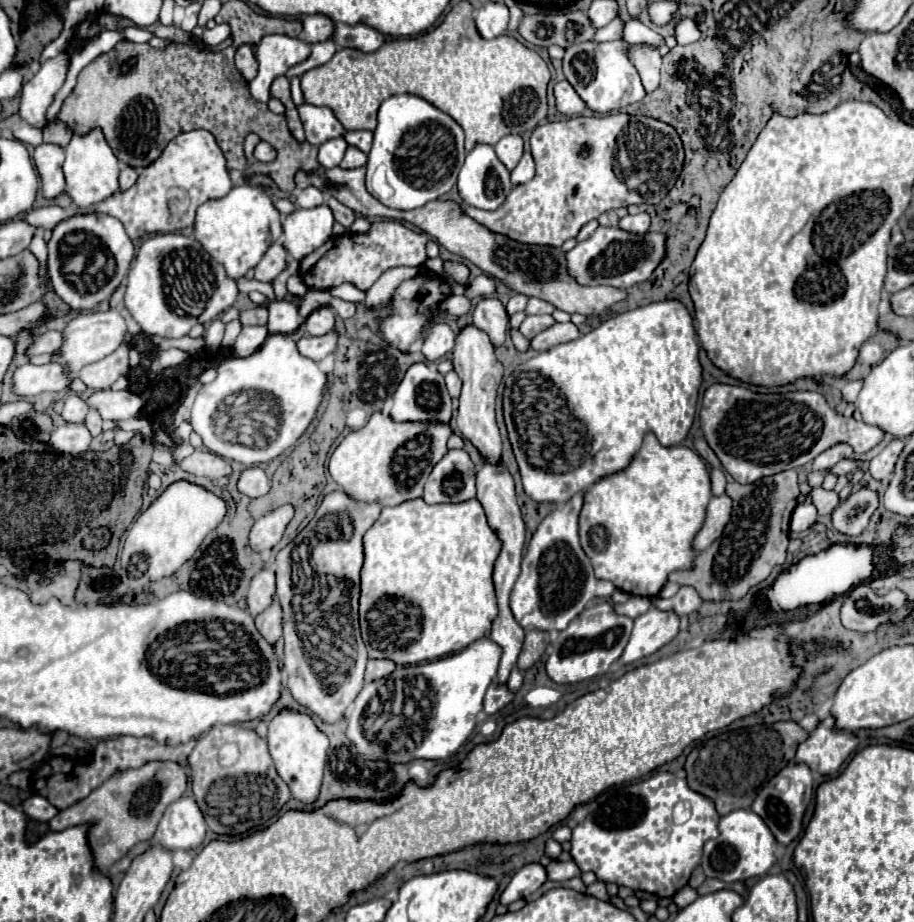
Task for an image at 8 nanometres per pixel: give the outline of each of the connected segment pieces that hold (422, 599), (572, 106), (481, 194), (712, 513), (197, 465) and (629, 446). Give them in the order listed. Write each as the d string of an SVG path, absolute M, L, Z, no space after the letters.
M411 499L395 507L383 507L381 517L365 533L363 547L365 561L361 569L359 621L363 643L371 659L415 665L457 653L489 633L497 617L491 571L501 543L489 527L477 499L451 505L429 505L423 499Z
M559 81L555 85L555 99L557 99L557 109L569 117L579 115L587 107L585 101L577 95L577 91L569 85L569 81Z
M477 145L467 153L457 187L467 205L483 211L495 211L501 207L513 189L509 171L497 159L491 145Z
M727 495L713 497L709 501L705 523L703 523L703 527L699 529L699 533L695 535L695 541L693 541L695 553L707 549L723 533L723 527L729 521L729 513L731 513L731 501L729 501Z
M195 451L191 457L183 459L179 467L191 475L207 479L221 479L225 475L231 475L231 465L223 457L209 451Z
M677 299L655 301L655 303L649 303L649 305L625 311L621 315L615 315L615 317L603 321L597 329L589 331L587 335L581 335L581 337L577 337L569 343L555 345L553 349L547 349L547 351L531 357L529 361L521 363L505 379L503 413L505 413L505 425L507 425L507 431L509 431L509 439L511 439L517 463L519 463L525 493L535 501L563 503L573 493L585 491L589 485L593 485L593 481L599 481L601 477L605 477L609 473L625 469L629 465L629 461L633 459L633 455L639 451L645 433L649 433L649 431L653 431L657 435L659 443L665 445L665 447L679 445L687 437L687 433L693 425L695 411L697 411L697 399L699 399L699 387L701 387L701 363L699 363L699 343L697 343L697 333L695 333L695 327L693 327L693 317L689 315L687 307Z

